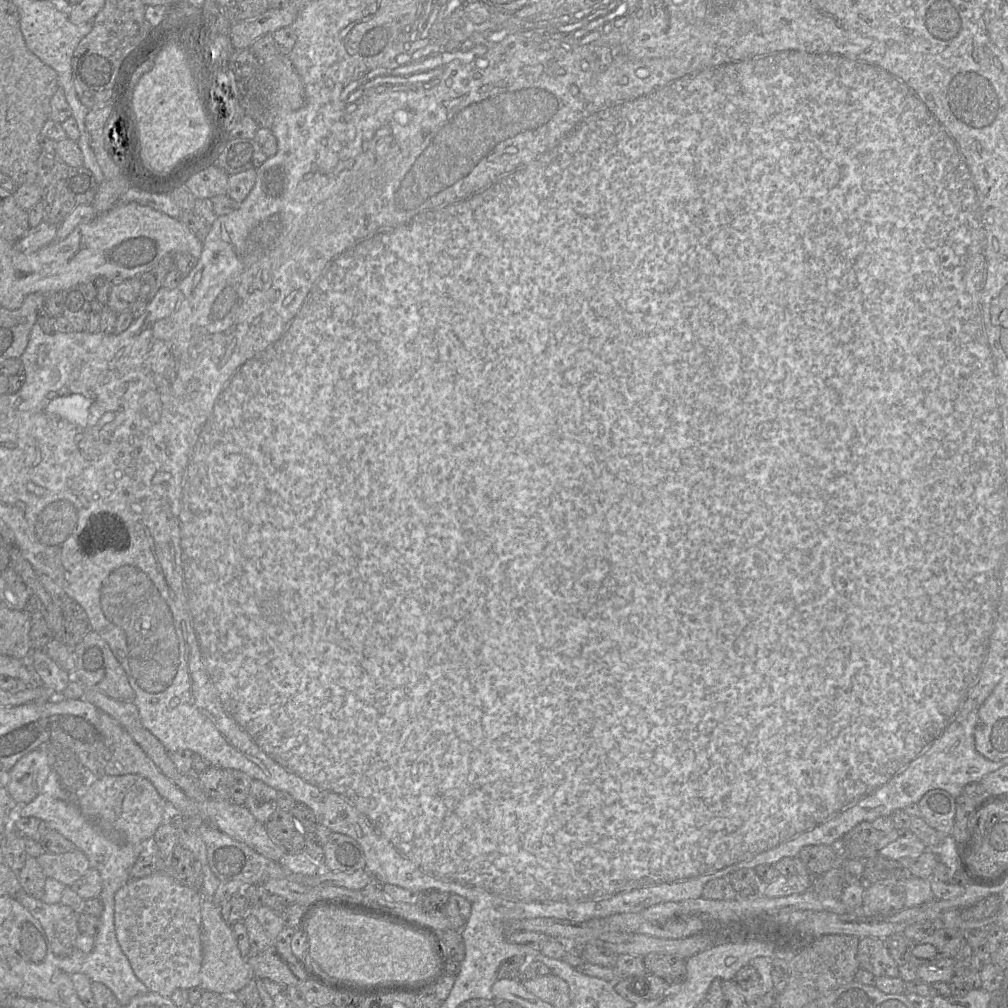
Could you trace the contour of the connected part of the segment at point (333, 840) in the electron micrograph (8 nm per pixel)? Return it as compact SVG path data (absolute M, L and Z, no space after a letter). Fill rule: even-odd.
M332 832L324 845L324 869L334 872L354 872L365 869L365 866L361 846L350 836Z

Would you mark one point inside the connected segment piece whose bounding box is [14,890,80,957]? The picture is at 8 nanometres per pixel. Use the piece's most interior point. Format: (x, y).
(60, 922)

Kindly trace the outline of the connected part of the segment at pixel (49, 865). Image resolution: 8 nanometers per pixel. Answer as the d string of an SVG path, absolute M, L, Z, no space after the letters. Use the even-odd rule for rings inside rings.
M77 848L63 854L45 852L36 859L46 877L61 882L65 887L72 885L90 869L87 856Z

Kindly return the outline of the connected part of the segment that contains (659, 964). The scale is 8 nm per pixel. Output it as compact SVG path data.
M650 953L643 957L647 974L665 980L669 985L681 983L687 975L686 960L679 956L663 953Z

